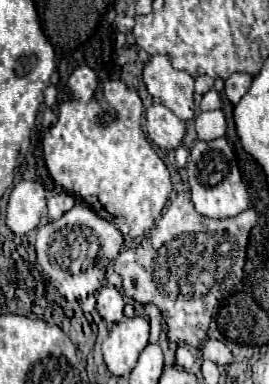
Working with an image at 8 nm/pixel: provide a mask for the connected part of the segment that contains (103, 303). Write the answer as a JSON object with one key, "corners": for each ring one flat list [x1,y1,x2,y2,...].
{"corners":[[111,284,103,286,96,294,96,311,101,314,101,318,107,322,107,324,113,324,113,322,121,322,123,320,123,296,119,294,119,290]]}

